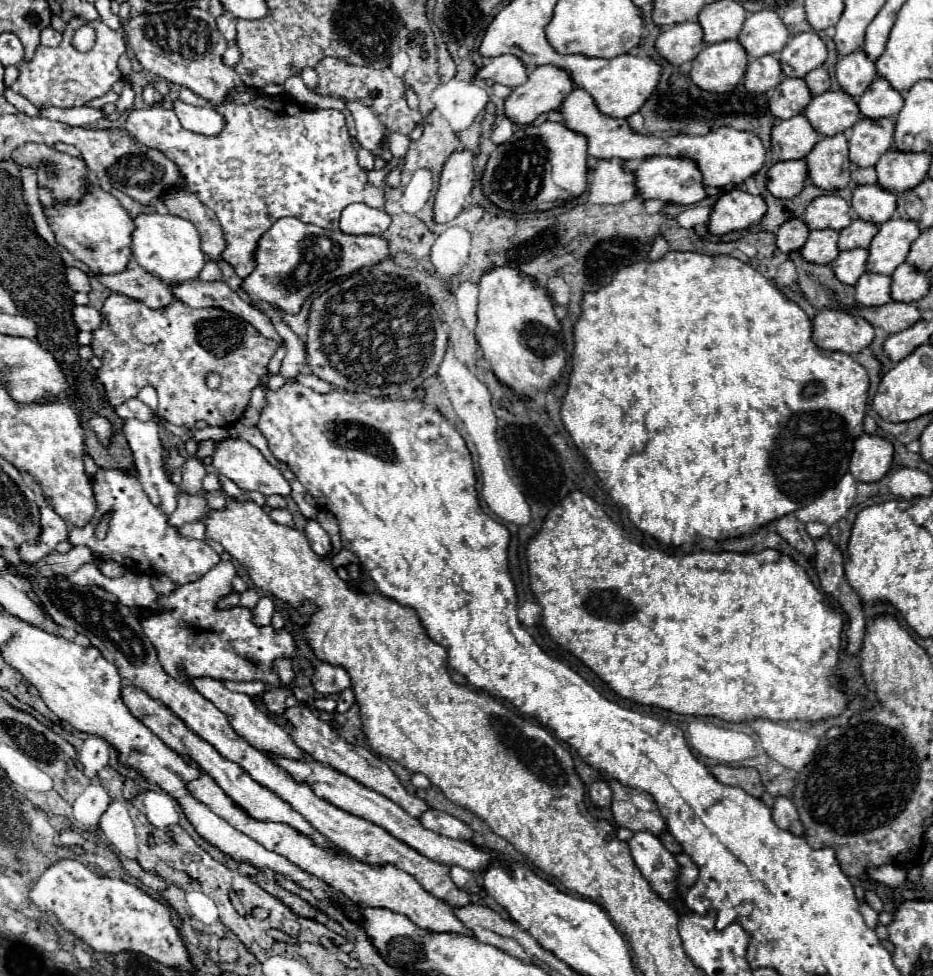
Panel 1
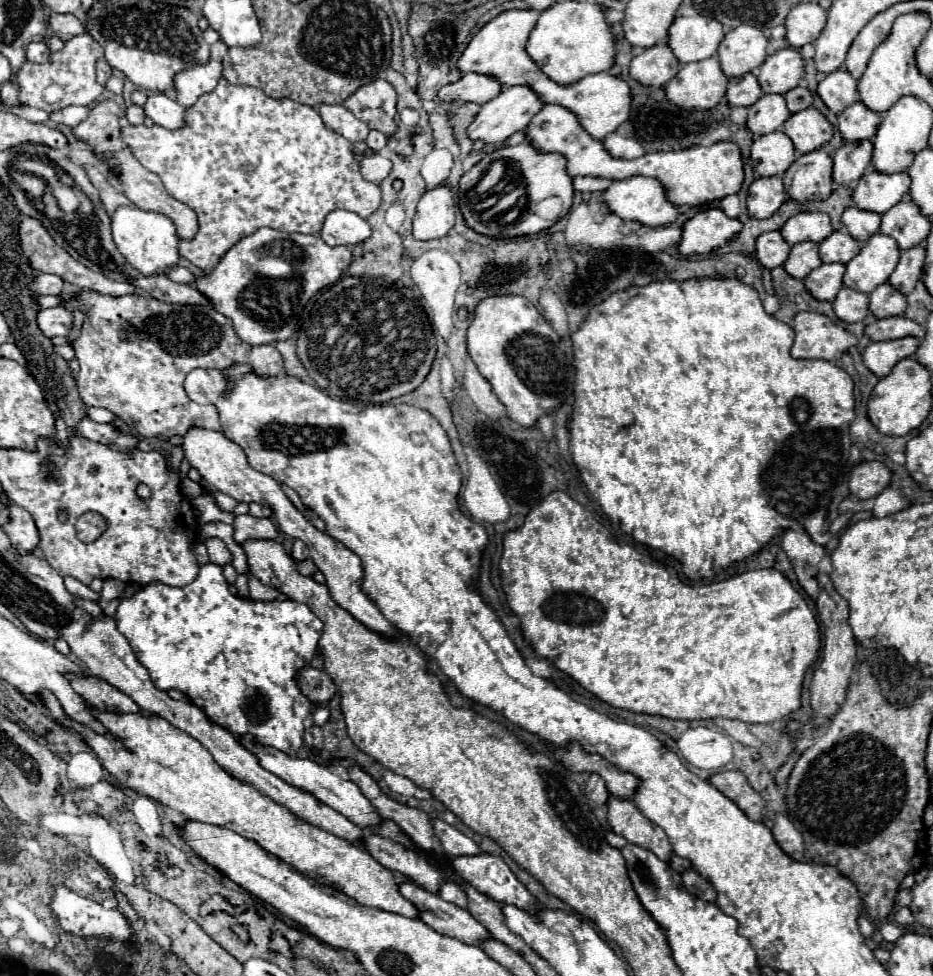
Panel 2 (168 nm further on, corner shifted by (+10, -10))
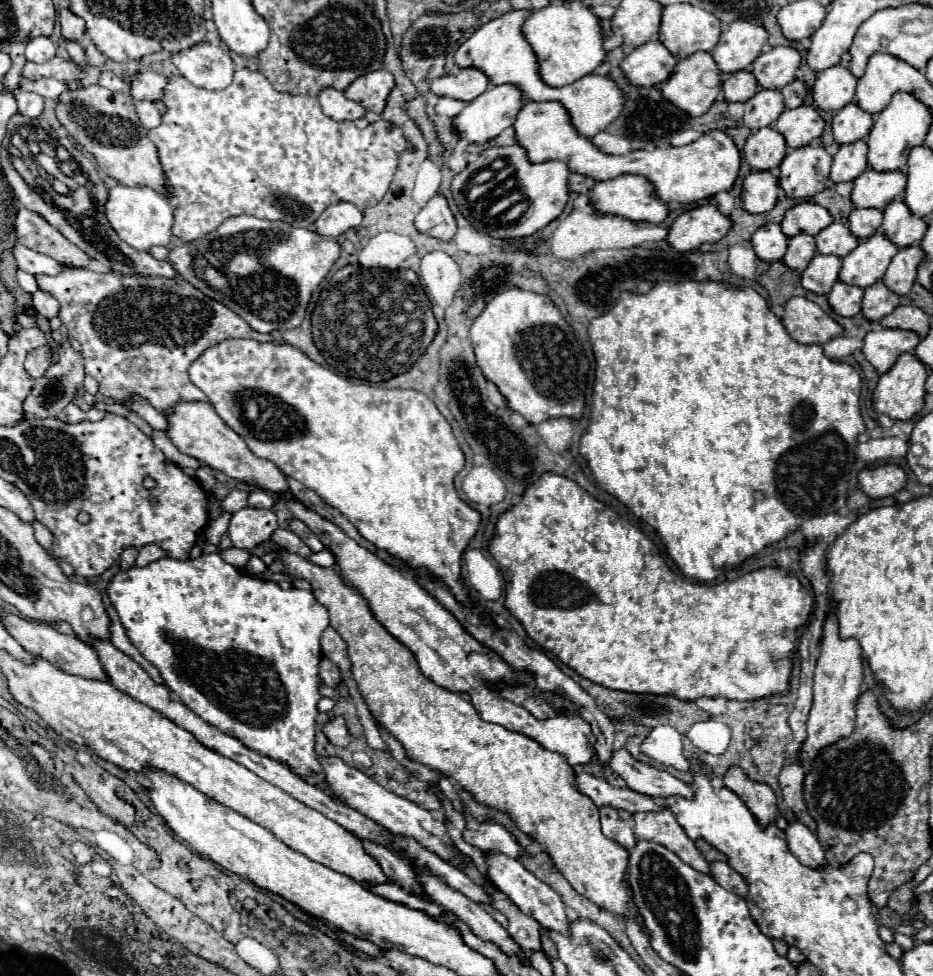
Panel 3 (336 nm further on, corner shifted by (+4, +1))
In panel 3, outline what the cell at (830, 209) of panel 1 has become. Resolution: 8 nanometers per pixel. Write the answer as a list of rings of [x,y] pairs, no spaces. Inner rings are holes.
[[[800,202],[796,206],[792,206],[786,214],[784,220],[780,222],[782,232],[792,238],[796,234],[810,234],[816,236],[820,230],[824,230],[834,218],[830,216],[830,212],[814,202]]]

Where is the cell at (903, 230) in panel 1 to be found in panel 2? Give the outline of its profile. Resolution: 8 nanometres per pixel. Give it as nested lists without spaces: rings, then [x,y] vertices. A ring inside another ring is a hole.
[[[876,233],[864,243],[860,253],[846,263],[844,285],[862,293],[872,293],[878,285],[888,281],[890,273],[898,265],[898,259],[898,243],[884,233]]]

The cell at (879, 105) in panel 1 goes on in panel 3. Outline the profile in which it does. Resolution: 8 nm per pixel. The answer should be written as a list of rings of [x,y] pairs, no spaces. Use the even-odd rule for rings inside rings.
[[[854,102],[838,110],[832,118],[832,134],[836,144],[852,144],[864,140],[872,128],[872,116]]]

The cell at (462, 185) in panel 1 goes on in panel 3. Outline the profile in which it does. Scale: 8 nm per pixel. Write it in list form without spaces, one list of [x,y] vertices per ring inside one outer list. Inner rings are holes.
[[[436,194],[416,216],[416,228],[422,234],[438,238],[442,242],[452,242],[456,234],[456,220],[448,208],[444,196]]]

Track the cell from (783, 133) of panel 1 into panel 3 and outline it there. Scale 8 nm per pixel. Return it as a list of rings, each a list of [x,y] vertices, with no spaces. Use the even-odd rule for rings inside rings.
[[[772,126],[752,132],[744,144],[744,158],[752,170],[772,170],[786,154],[784,136]]]

